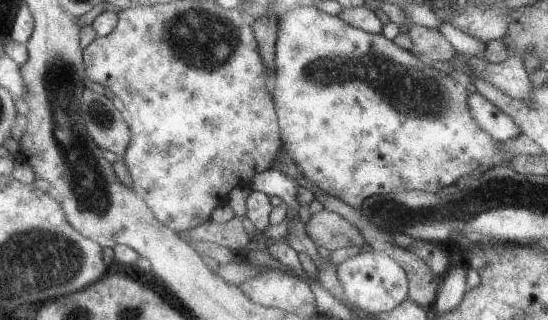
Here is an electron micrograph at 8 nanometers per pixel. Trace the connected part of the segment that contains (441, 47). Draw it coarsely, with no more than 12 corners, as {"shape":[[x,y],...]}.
{"shape":[[414,24],[412,52],[428,61],[458,54],[438,29]]}

